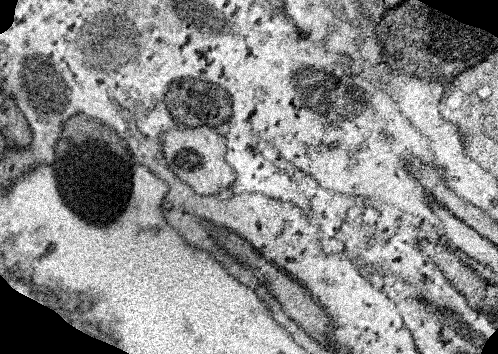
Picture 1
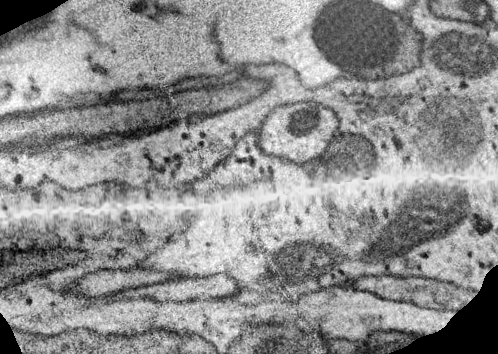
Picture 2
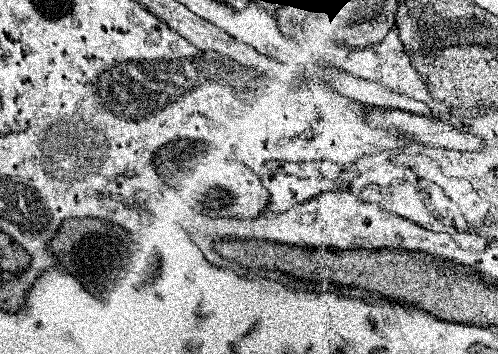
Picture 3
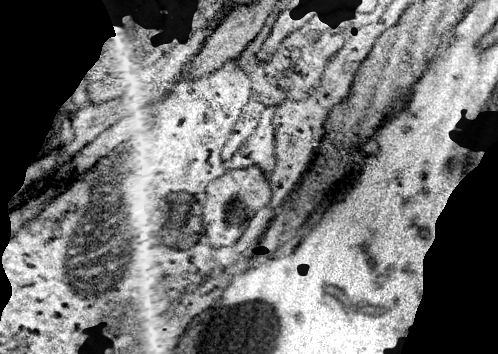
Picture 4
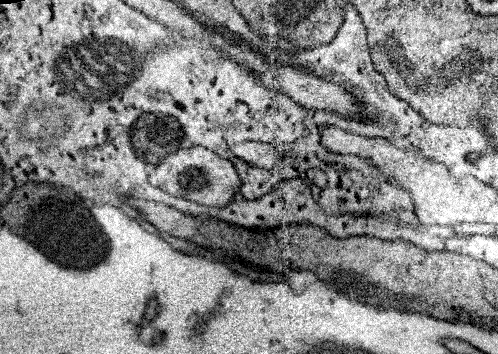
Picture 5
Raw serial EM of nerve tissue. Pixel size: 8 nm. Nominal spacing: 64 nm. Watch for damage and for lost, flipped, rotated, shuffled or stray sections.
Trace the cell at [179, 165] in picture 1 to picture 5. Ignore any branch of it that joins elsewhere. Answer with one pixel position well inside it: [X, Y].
[194, 173]

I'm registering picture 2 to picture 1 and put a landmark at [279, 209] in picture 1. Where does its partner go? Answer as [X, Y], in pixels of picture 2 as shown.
[210, 159]

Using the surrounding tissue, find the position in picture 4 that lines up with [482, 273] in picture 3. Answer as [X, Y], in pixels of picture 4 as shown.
[411, 10]

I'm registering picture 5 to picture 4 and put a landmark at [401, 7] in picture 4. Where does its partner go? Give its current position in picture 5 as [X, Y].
[442, 245]

